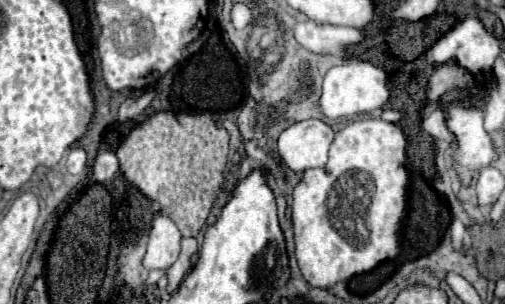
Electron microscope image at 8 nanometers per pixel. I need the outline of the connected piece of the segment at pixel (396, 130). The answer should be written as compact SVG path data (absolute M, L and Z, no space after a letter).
M380 118L348 124L336 134L330 158L324 168L306 170L294 188L294 240L296 258L306 282L314 288L332 288L356 274L366 274L378 264L400 256L400 228L408 208L408 168L406 134L394 122Z

